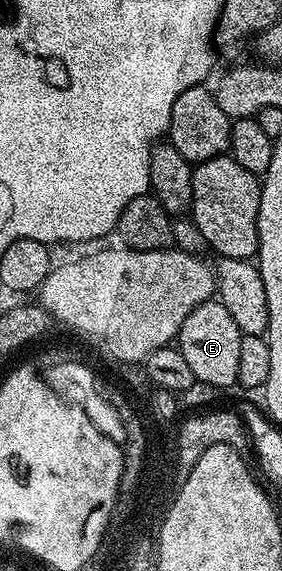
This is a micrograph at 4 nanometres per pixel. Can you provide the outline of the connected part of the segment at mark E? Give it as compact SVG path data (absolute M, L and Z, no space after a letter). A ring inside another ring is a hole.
M212 298L187 315L179 327L177 347L185 362L189 362L189 370L193 370L196 381L231 390L237 384L237 361L241 355L242 337L232 315L218 298Z

